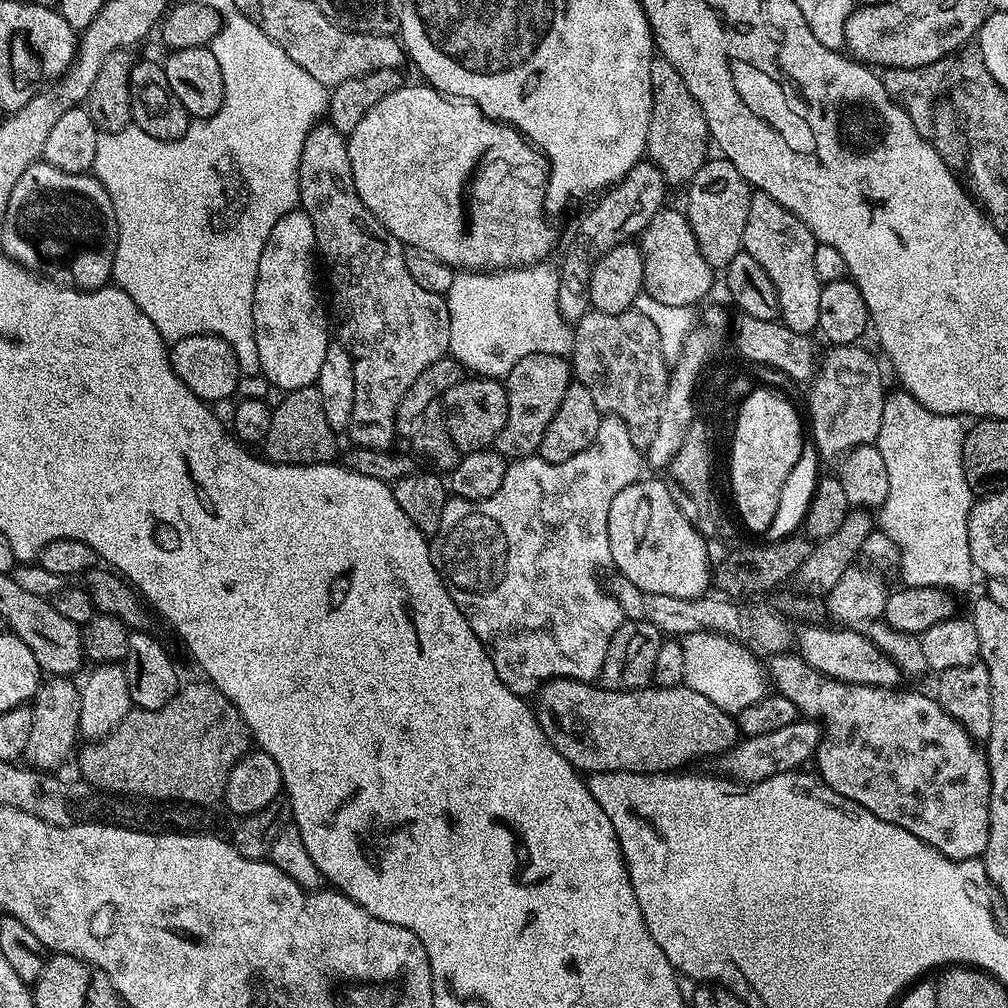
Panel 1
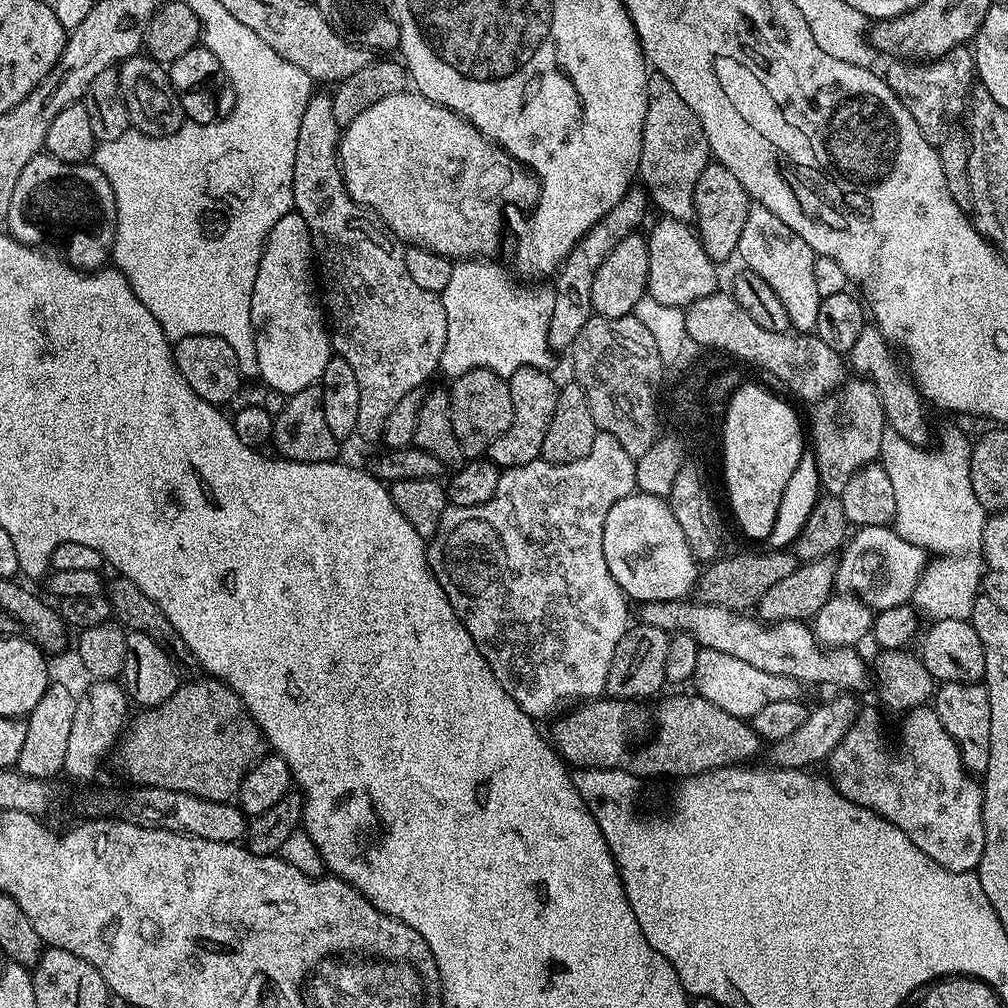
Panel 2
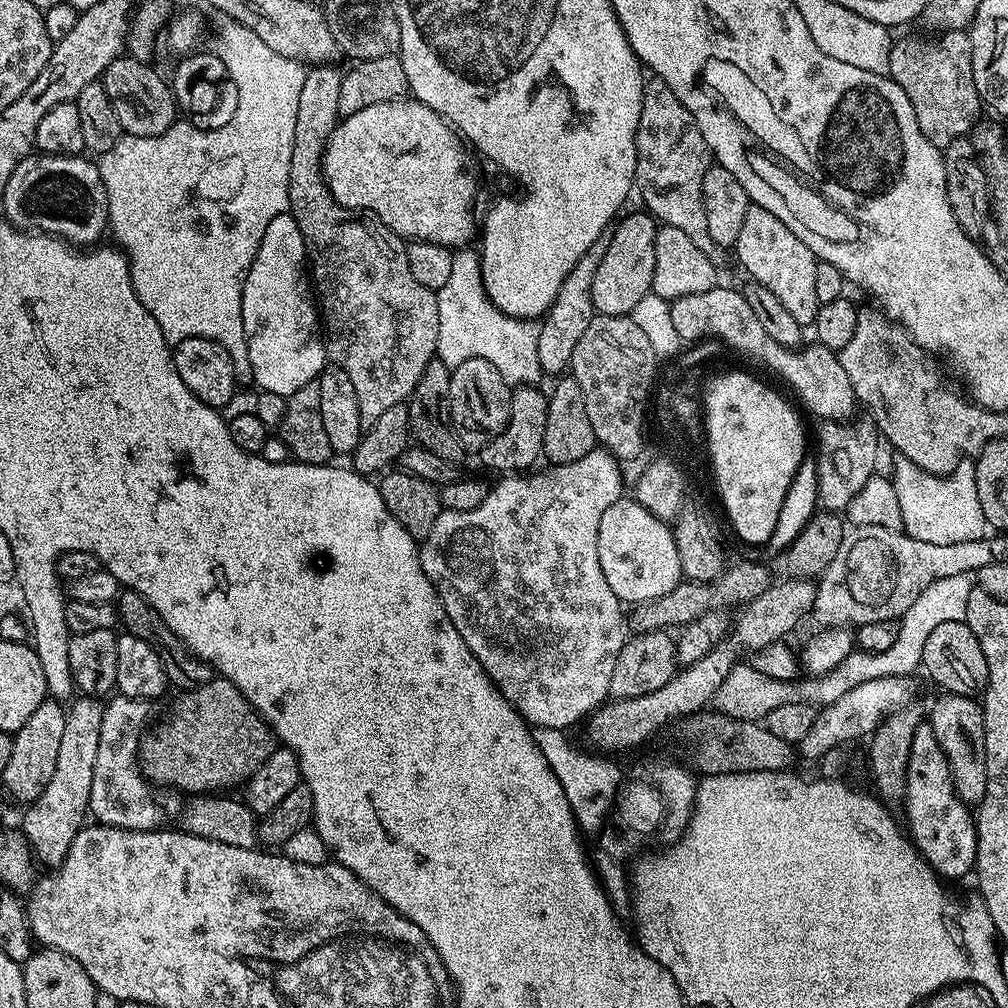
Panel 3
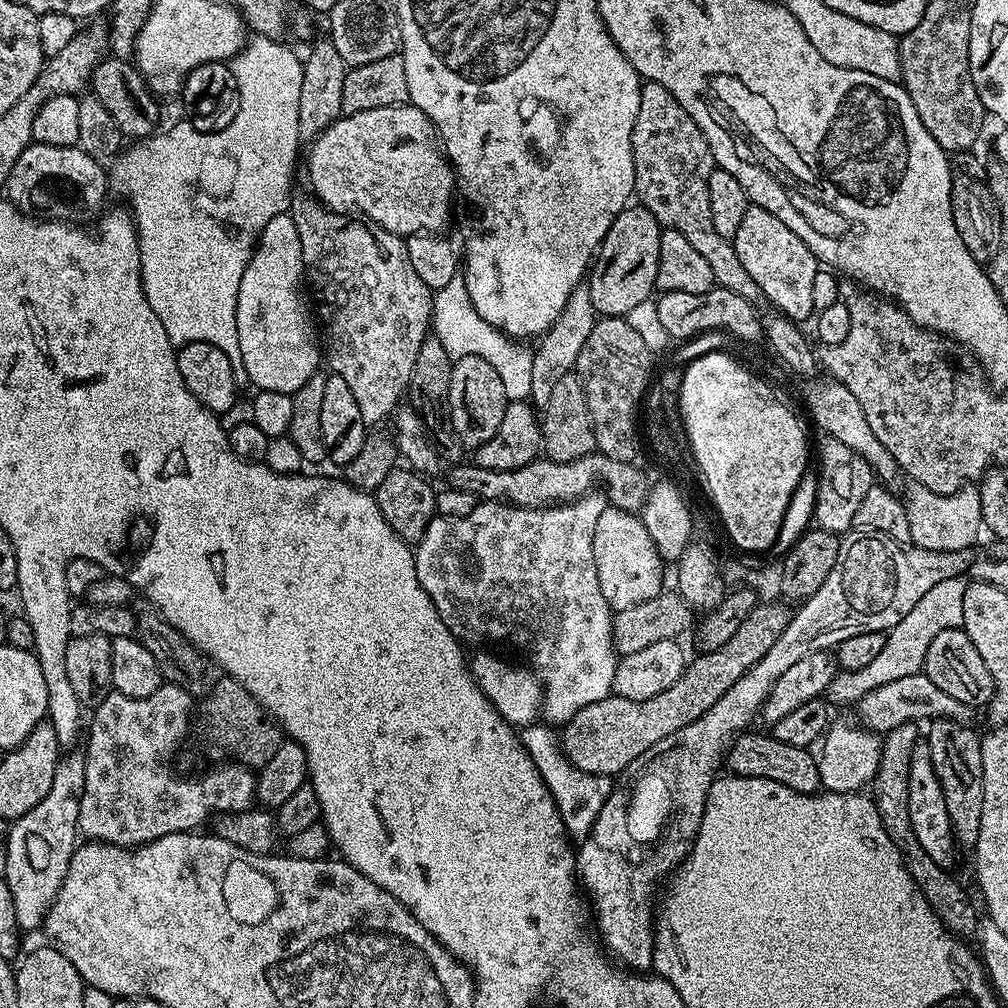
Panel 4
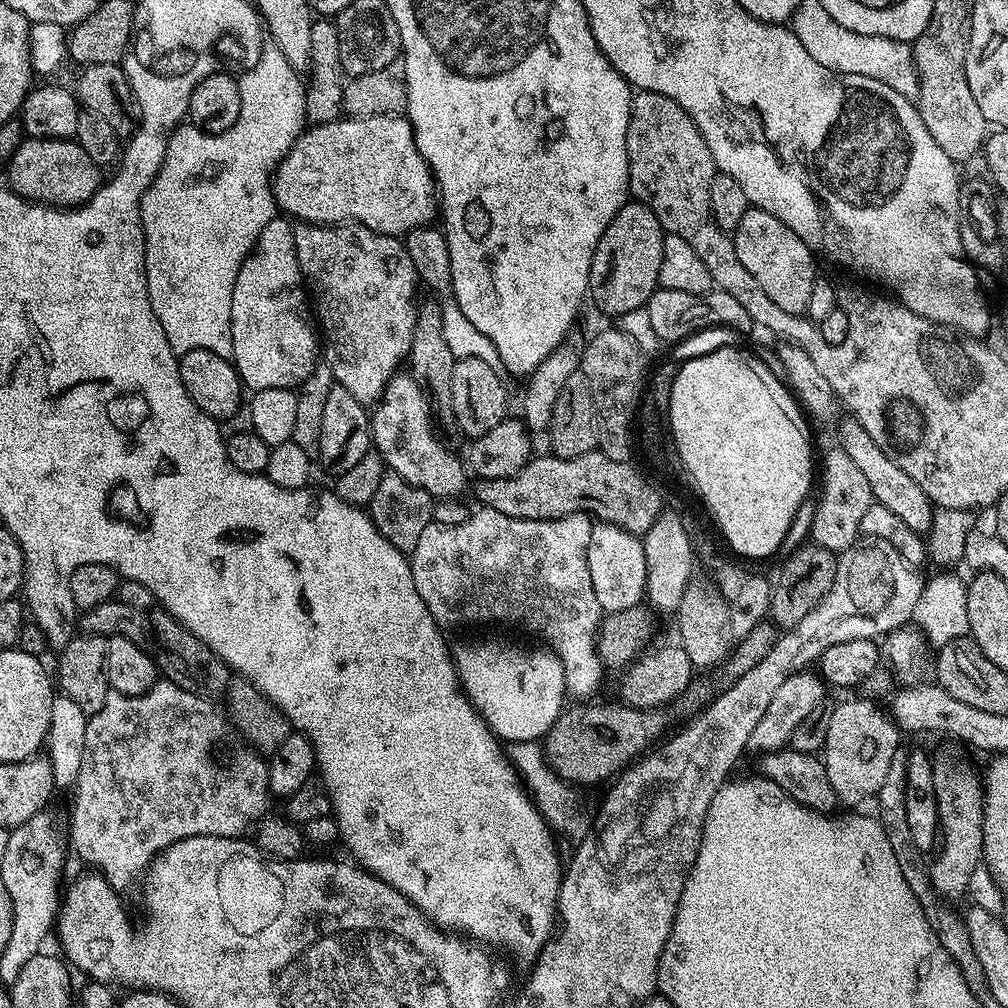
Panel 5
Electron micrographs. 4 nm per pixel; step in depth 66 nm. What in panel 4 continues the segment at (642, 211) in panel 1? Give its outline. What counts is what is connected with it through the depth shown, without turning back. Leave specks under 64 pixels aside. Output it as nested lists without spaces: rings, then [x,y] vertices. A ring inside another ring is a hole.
[[[581,282],[570,294],[570,298],[566,298],[566,306],[562,306],[562,314],[558,314],[558,318],[554,318],[554,326],[550,326],[550,330],[539,337],[537,348],[532,352],[532,373],[530,374],[530,390],[532,391],[530,400],[533,405],[543,406],[546,402],[550,402],[550,393],[554,391],[554,386],[561,378],[566,378],[568,372],[573,371],[578,362],[578,354],[582,354],[582,346],[586,342],[586,338],[590,338],[590,330],[594,330],[598,319],[598,313],[594,302],[590,302],[590,290],[587,283]]]

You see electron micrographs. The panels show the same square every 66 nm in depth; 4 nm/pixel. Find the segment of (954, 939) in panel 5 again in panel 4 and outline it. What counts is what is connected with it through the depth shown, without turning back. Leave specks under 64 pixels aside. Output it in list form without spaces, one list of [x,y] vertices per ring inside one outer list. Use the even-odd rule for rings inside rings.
[[[909,722],[898,725],[894,730],[883,733],[881,739],[881,757],[878,761],[876,776],[870,783],[871,790],[876,791],[874,803],[880,811],[882,826],[886,826],[886,834],[890,834],[890,842],[900,852],[907,872],[914,878],[922,895],[928,904],[935,910],[935,914],[953,935],[960,938],[972,937],[978,930],[978,919],[976,920],[976,908],[963,886],[952,876],[947,869],[940,868],[936,862],[919,845],[915,837],[914,826],[910,821],[909,788],[910,788],[910,763],[913,762],[913,754],[919,747],[918,738],[922,736],[917,727],[918,724]]]

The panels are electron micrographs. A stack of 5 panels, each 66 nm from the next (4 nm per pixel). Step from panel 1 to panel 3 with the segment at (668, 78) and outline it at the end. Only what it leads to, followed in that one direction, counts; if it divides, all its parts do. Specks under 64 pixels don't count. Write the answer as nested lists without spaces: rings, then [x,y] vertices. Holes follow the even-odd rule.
[[[655,78],[644,81],[644,93],[642,94],[642,114],[638,118],[638,130],[636,131],[636,179],[634,181],[635,191],[640,192],[644,199],[643,207],[651,215],[655,216],[661,225],[669,224],[684,233],[694,241],[694,246],[710,258],[710,262],[717,266],[723,265],[725,249],[710,238],[710,230],[706,226],[706,210],[702,198],[702,178],[710,167],[710,153],[706,146],[706,138],[702,138],[702,130],[698,130],[698,122],[682,102],[678,102],[674,90],[666,86],[666,82]]]

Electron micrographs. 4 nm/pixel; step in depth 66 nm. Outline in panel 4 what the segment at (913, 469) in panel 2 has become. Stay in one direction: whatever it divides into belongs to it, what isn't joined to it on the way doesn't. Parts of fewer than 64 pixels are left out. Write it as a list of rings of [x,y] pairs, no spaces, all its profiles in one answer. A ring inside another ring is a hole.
[[[915,482],[907,485],[908,492],[904,495],[907,518],[910,521],[910,532],[912,544],[918,548],[938,550],[939,552],[953,552],[960,549],[971,549],[980,532],[983,531],[983,520],[981,518],[981,498],[979,491],[972,486],[960,488],[954,494],[940,496],[932,490]]]

